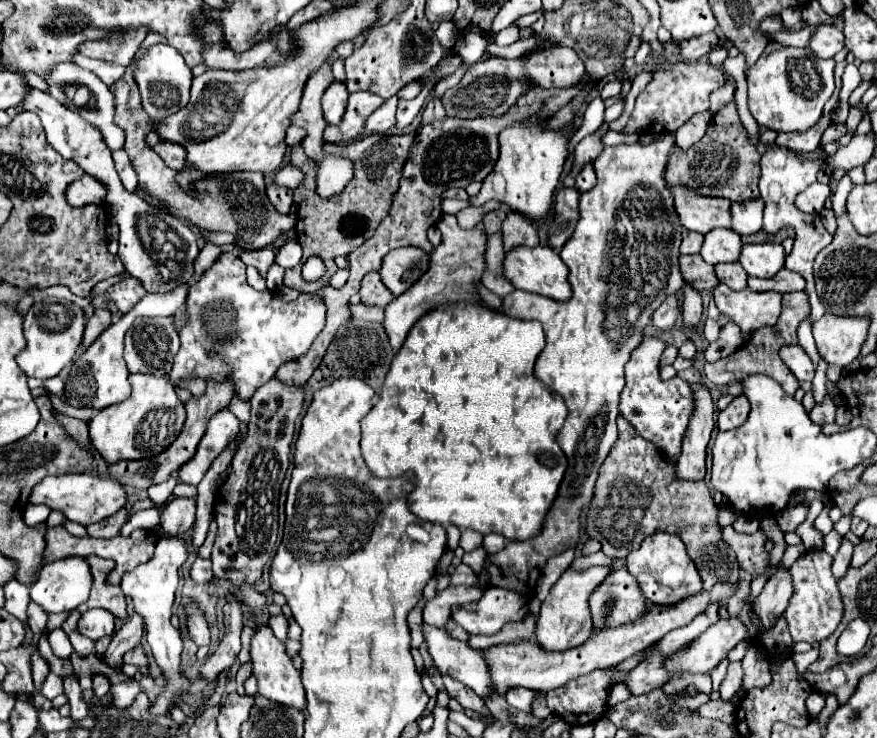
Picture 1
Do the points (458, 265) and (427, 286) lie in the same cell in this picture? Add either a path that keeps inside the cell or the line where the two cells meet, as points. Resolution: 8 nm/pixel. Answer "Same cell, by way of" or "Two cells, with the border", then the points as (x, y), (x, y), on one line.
Same cell, by way of (442, 278)

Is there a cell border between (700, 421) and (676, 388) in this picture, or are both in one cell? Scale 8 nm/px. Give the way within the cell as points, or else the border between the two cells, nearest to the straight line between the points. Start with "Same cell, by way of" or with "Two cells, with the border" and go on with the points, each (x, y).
Two cells, with the border (676, 465), (682, 452), (682, 443), (689, 427), (692, 413), (695, 409), (694, 391), (691, 384)

